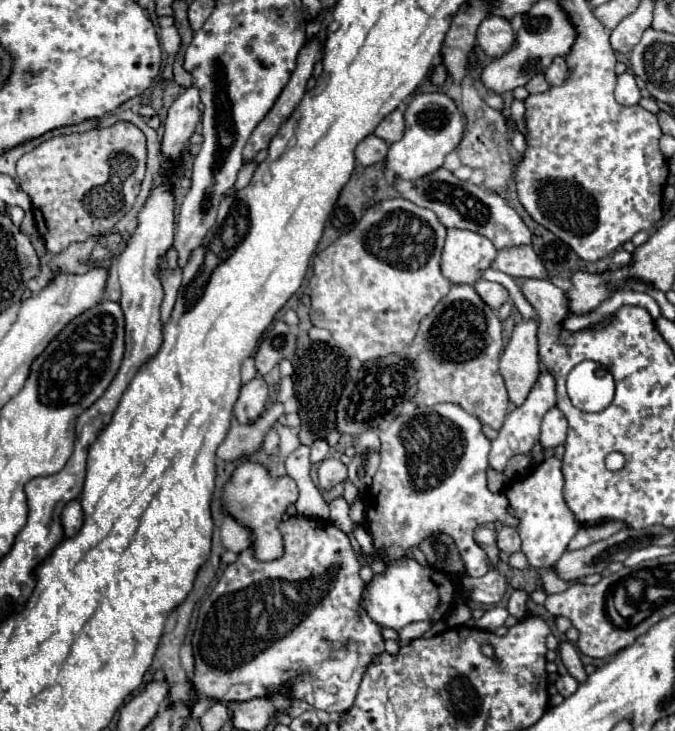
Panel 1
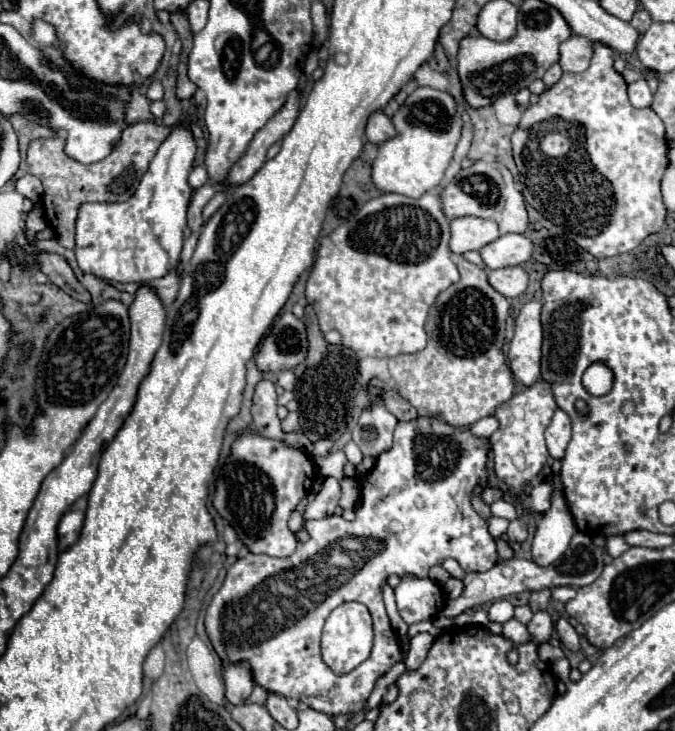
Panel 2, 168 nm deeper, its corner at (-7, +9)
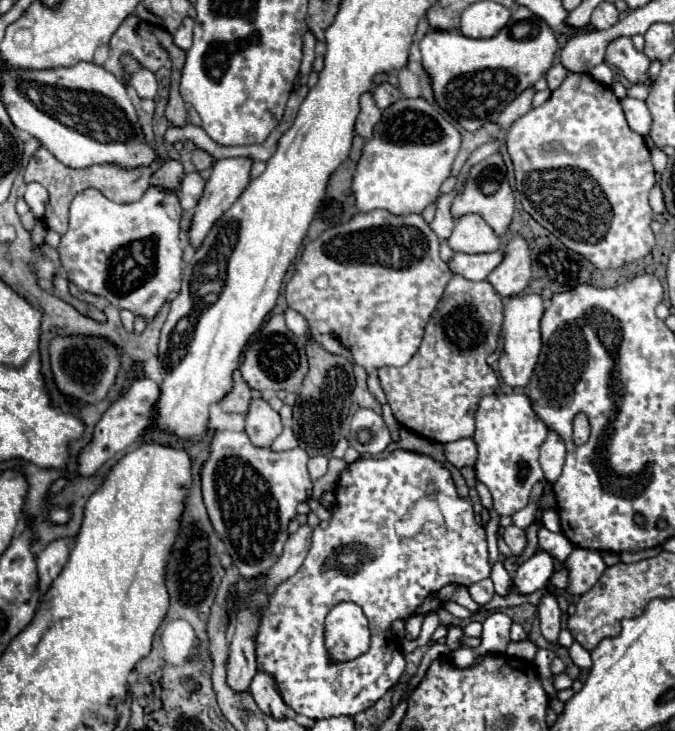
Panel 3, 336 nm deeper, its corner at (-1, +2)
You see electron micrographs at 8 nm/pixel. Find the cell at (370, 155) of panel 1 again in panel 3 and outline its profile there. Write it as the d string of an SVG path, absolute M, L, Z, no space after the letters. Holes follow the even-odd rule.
M364 93L360 97L360 115L356 119L356 133L364 139L370 139L372 129L380 121L380 117L382 117L382 111L376 107L372 93Z

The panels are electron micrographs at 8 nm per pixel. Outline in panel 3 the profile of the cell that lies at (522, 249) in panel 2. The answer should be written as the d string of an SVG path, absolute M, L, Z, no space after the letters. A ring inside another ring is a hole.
M494 251L494 253L480 253L480 255L466 255L466 253L454 253L454 257L450 259L448 267L450 273L462 275L470 281L484 281L490 271L494 271L502 261L502 253Z

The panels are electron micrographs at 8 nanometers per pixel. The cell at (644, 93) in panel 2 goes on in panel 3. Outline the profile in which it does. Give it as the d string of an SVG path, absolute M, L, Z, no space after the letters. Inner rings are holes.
M626 97L626 99L620 101L620 105L622 105L622 111L624 111L624 115L626 115L626 121L628 121L630 129L632 129L634 133L642 135L644 141L646 141L646 145L648 145L650 149L654 149L654 143L652 143L652 139L650 139L652 117L650 117L650 111L648 111L646 103L640 101L640 99Z

